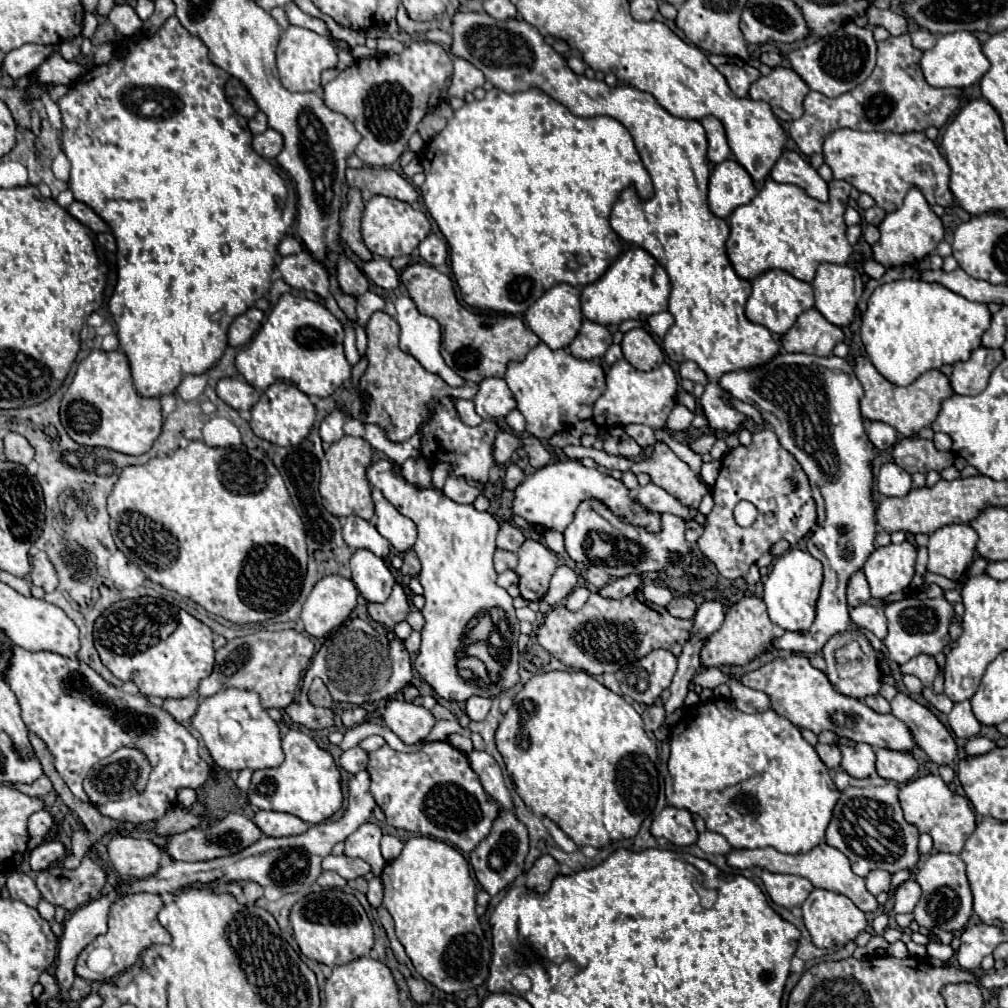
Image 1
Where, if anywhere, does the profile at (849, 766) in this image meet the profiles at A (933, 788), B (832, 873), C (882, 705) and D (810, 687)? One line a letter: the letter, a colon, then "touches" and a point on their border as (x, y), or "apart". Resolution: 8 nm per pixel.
A: apart
B: apart
C: apart
D: touches (866, 743)

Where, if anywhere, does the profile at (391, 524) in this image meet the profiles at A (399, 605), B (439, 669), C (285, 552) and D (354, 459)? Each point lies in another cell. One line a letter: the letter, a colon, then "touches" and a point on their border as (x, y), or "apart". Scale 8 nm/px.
A: apart
B: touches (399, 512)
C: apart
D: touches (373, 503)

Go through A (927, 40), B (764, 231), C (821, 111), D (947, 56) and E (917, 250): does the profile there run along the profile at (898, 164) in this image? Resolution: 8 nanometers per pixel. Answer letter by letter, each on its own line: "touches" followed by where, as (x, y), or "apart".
A: apart
B: touches (843, 180)
C: touches (868, 131)
D: apart
E: touches (906, 194)

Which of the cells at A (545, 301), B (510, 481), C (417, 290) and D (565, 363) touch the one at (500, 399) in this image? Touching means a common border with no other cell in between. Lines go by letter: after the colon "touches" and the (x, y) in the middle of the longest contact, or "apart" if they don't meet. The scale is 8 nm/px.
A: apart
B: apart
C: touches (489, 377)
D: touches (511, 391)

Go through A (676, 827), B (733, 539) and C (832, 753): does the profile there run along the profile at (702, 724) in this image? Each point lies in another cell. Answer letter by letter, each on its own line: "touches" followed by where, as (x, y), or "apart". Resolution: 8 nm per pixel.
A: touches (681, 808)
B: apart
C: touches (822, 760)

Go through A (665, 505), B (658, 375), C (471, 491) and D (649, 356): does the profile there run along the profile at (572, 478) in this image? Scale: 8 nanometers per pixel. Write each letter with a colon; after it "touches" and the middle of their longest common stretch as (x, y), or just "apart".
A: touches (645, 507)
B: apart
C: apart
D: apart

